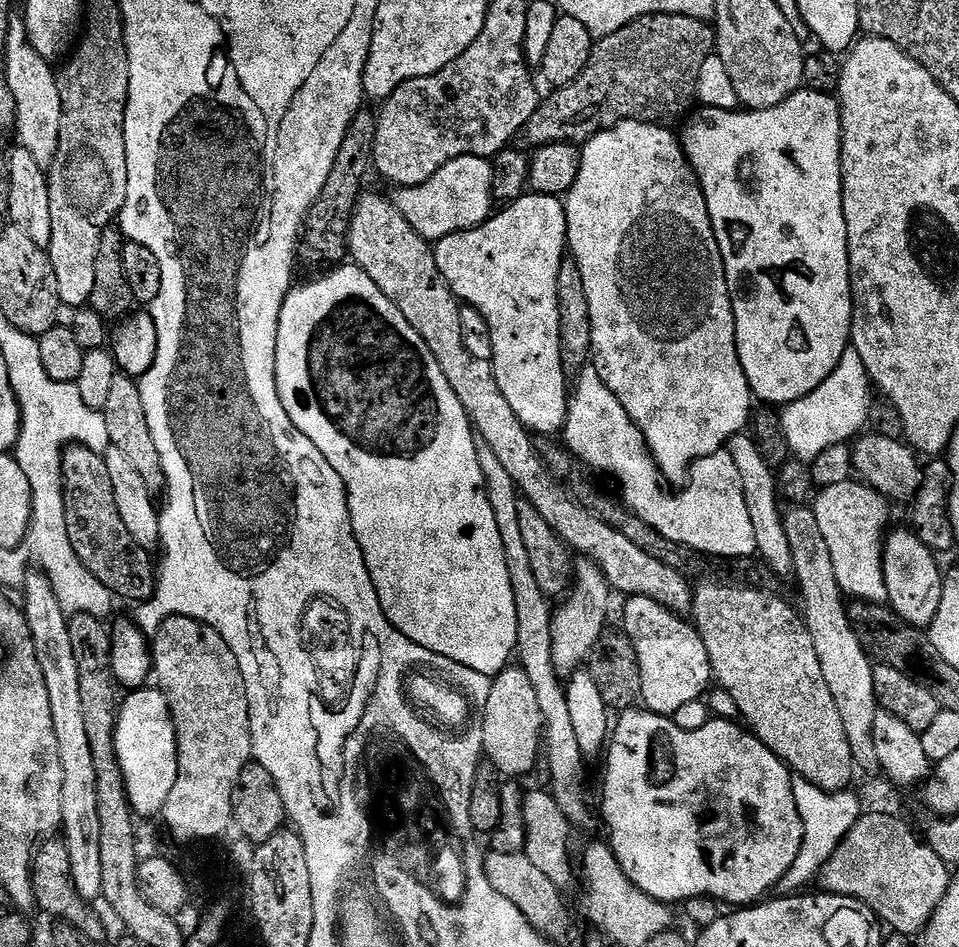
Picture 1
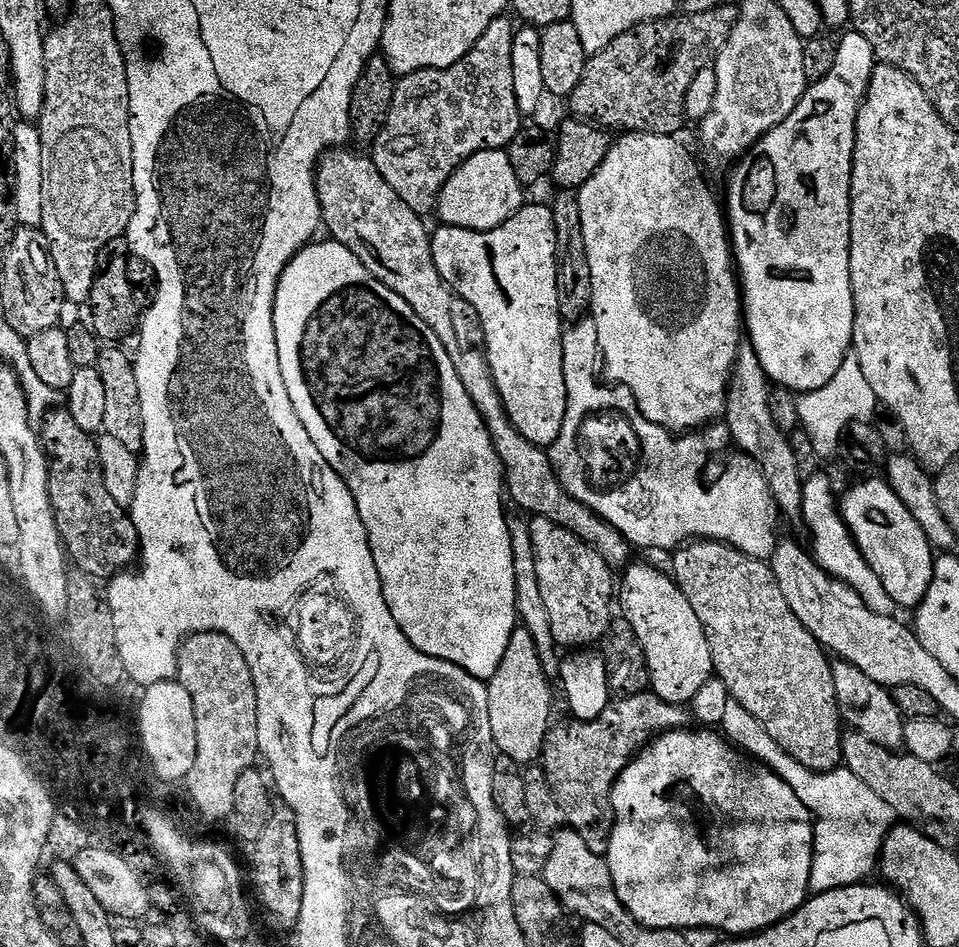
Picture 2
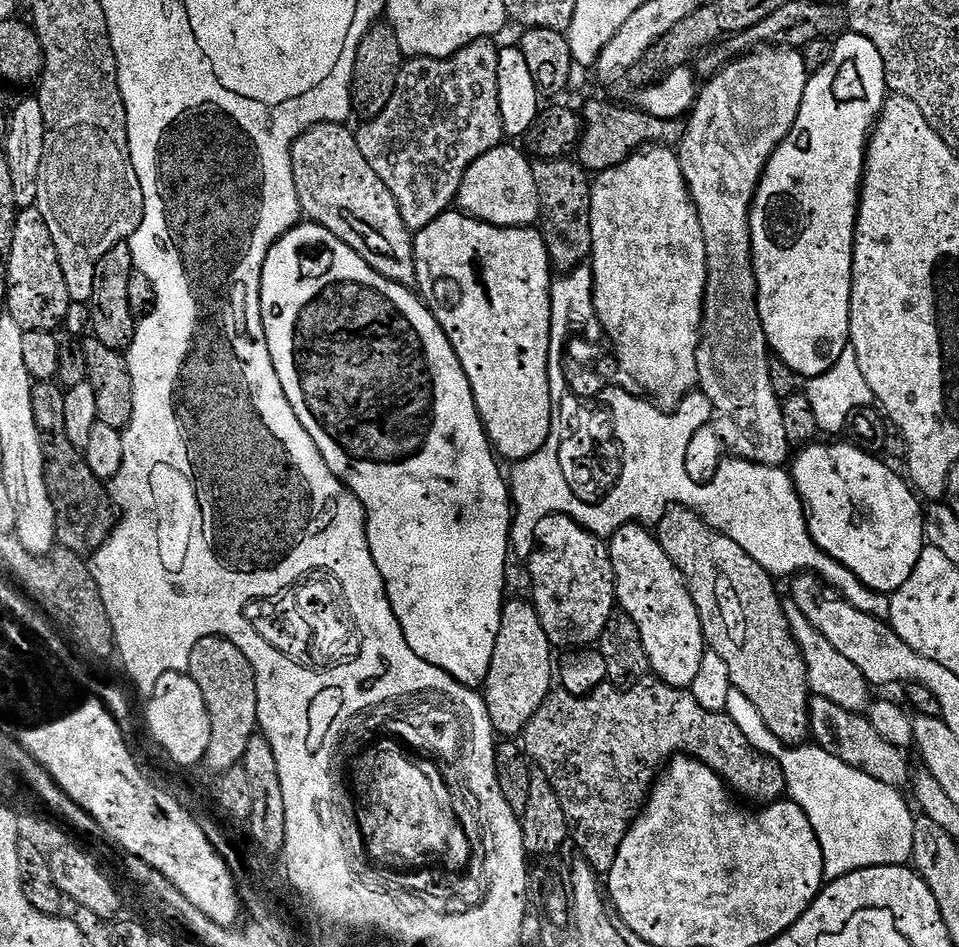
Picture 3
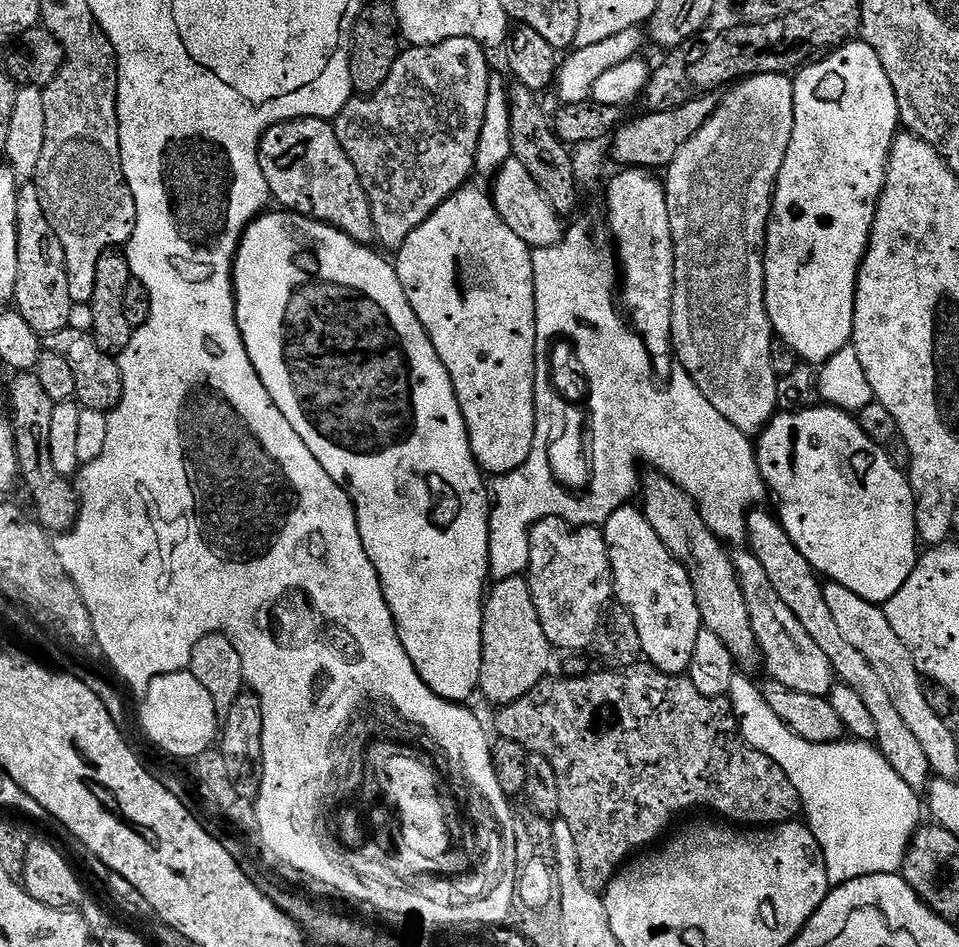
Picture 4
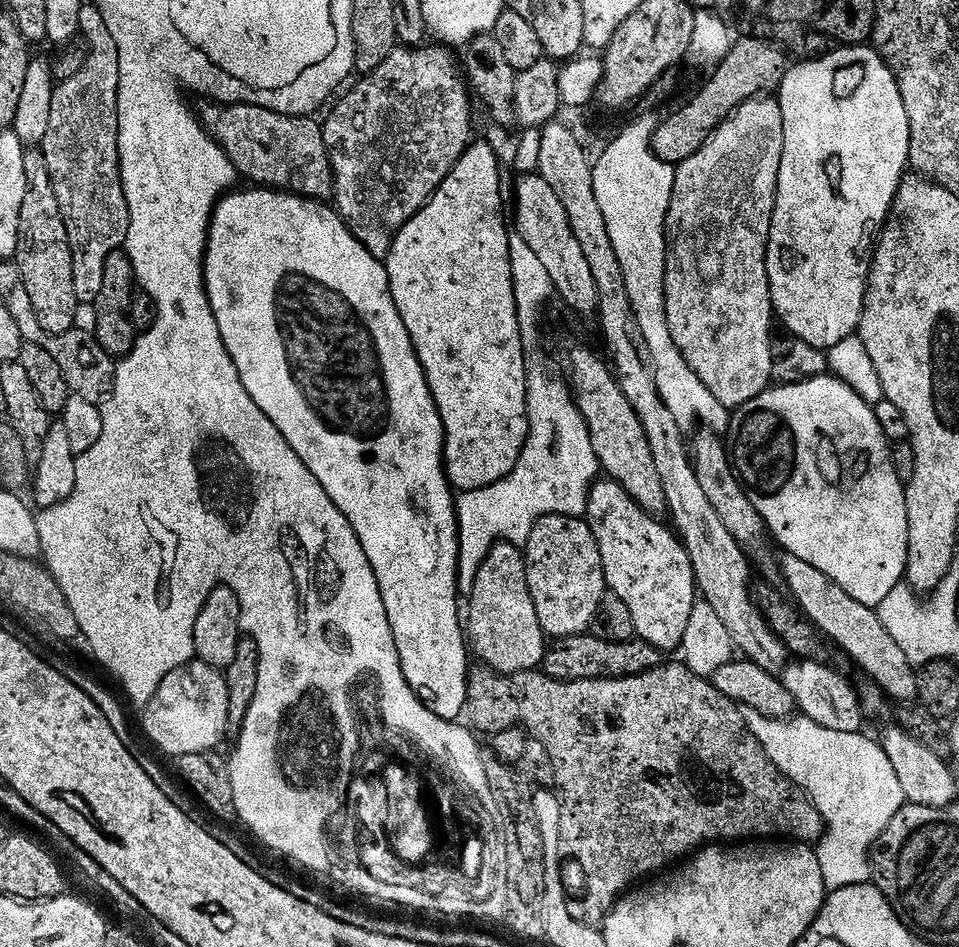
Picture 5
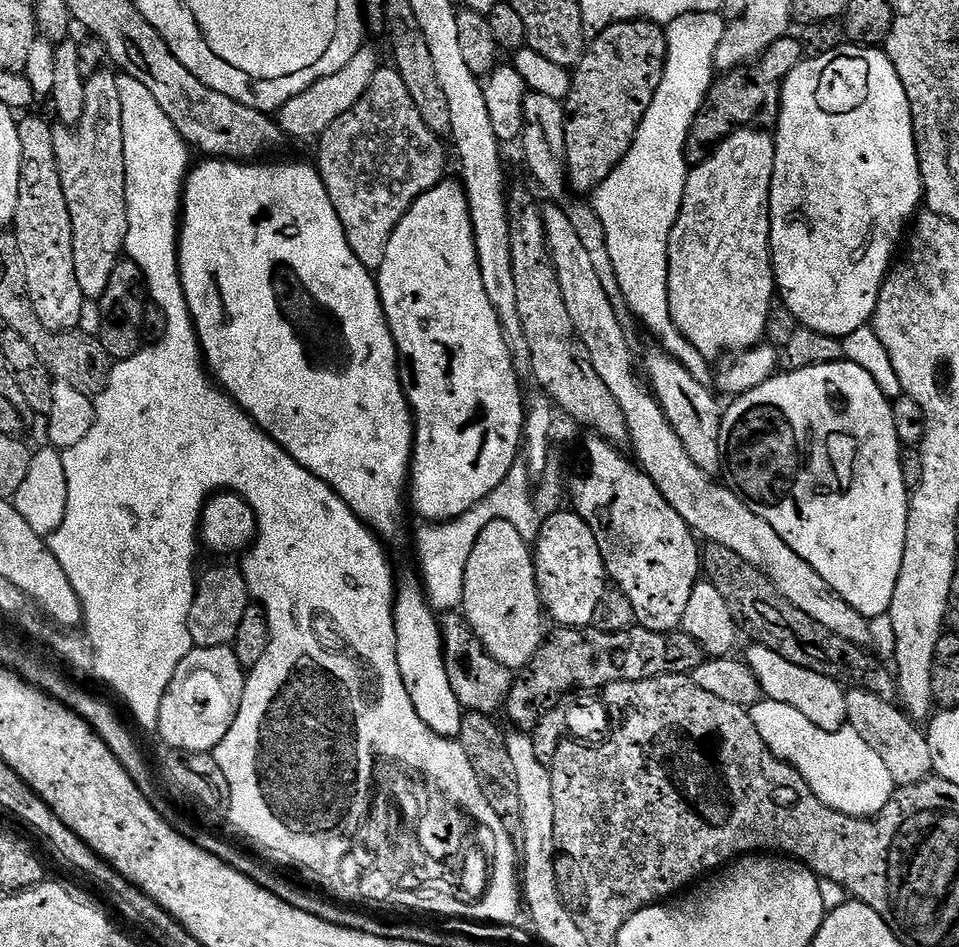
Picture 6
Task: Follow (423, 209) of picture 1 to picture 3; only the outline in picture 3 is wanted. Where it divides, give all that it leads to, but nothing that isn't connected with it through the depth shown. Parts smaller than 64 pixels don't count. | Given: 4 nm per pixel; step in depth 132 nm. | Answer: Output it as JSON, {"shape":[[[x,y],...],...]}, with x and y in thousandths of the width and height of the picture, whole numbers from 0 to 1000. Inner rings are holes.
{"shape":[[[520,152],[515,158],[503,163],[503,167],[498,167],[498,171],[486,180],[475,206],[475,215],[484,227],[492,228],[505,237],[520,241],[545,241],[562,233],[561,196],[555,183],[556,170],[545,159],[542,162],[540,157],[533,156],[532,152]]]}

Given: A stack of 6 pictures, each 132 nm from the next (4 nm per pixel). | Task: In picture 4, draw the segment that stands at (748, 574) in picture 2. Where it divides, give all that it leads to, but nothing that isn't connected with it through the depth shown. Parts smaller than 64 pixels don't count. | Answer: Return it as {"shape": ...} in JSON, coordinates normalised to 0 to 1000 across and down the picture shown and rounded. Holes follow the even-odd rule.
{"shape":[[[683,496],[677,497],[669,507],[669,540],[674,551],[682,555],[682,564],[690,568],[690,577],[703,585],[705,592],[717,601],[722,618],[726,624],[726,635],[730,641],[733,662],[753,674],[757,686],[761,686],[764,697],[776,707],[792,705],[795,694],[792,683],[782,657],[782,644],[778,644],[778,631],[770,615],[767,600],[754,570],[749,569],[736,555],[729,536],[699,505]]]}

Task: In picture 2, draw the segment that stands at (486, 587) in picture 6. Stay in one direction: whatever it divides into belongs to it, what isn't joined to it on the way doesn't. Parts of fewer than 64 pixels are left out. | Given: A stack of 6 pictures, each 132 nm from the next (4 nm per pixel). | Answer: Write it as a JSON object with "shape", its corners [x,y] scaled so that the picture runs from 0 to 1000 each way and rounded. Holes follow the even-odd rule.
{"shape":[[[539,661],[532,669],[528,691],[519,699],[513,717],[508,719],[509,744],[511,746],[511,767],[513,782],[522,798],[532,800],[543,809],[558,808],[567,793],[567,780],[576,757],[576,722],[577,719],[566,706],[565,695],[558,684],[557,673],[553,665]]]}

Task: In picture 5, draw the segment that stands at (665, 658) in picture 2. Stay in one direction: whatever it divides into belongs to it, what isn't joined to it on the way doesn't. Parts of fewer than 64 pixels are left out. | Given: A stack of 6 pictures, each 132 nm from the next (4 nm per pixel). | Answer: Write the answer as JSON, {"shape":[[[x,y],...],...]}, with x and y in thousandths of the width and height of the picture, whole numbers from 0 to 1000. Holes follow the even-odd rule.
{"shape":[[[633,505],[623,506],[617,513],[617,521],[613,523],[613,539],[611,548],[615,560],[619,564],[619,568],[624,572],[624,581],[628,585],[628,598],[630,599],[630,609],[634,616],[634,625],[639,629],[649,631],[649,636],[653,636],[653,640],[657,640],[657,649],[661,652],[661,661],[663,662],[663,672],[668,676],[673,676],[678,682],[687,684],[689,690],[697,691],[697,687],[708,685],[711,674],[715,669],[715,661],[719,657],[719,644],[724,644],[724,640],[728,637],[728,622],[726,620],[726,607],[722,601],[722,595],[717,588],[717,582],[713,580],[713,572],[708,565],[700,556],[697,558],[685,546],[679,545],[674,539],[669,539],[669,534],[665,534],[661,530],[661,526],[657,526],[657,522],[653,522],[653,517],[647,511],[641,511],[639,507]]]}

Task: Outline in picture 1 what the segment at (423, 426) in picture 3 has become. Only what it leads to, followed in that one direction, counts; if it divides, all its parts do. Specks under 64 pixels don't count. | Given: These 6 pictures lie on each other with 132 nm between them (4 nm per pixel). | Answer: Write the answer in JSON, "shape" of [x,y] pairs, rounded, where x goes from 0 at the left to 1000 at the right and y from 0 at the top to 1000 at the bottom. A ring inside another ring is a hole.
{"shape":[[[359,277],[345,285],[339,286],[335,296],[326,300],[306,303],[296,316],[290,340],[290,361],[288,362],[288,407],[298,429],[298,437],[302,437],[302,446],[336,475],[340,488],[348,492],[352,505],[357,505],[359,515],[363,520],[363,542],[367,548],[367,562],[380,586],[390,621],[394,627],[394,636],[400,645],[400,652],[409,658],[409,662],[424,676],[431,676],[446,688],[461,691],[490,707],[498,707],[498,712],[515,716],[520,710],[531,704],[539,687],[540,642],[537,640],[536,619],[533,618],[532,598],[529,597],[528,580],[520,564],[518,548],[511,526],[508,525],[508,509],[505,507],[502,474],[498,461],[493,453],[492,444],[486,437],[482,424],[478,424],[478,416],[473,416],[473,408],[465,403],[465,395],[461,395],[461,386],[457,386],[457,378],[448,374],[448,365],[419,336],[419,327],[411,323],[398,306],[370,278]]]}

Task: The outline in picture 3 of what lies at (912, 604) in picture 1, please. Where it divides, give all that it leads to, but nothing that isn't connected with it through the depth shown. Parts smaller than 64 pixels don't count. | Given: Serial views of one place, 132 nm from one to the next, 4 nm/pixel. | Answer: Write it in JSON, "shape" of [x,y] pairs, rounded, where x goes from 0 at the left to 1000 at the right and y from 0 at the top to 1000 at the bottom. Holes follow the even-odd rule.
{"shape":[[[848,467],[842,472],[835,472],[824,490],[824,502],[830,510],[830,521],[838,529],[843,562],[862,587],[870,589],[882,602],[886,602],[904,621],[912,625],[931,627],[953,607],[958,589],[966,578],[966,541],[962,535],[959,537],[960,525],[953,518],[950,510],[940,499],[938,504],[930,495],[933,493],[917,480],[903,477],[887,467],[855,468]]]}

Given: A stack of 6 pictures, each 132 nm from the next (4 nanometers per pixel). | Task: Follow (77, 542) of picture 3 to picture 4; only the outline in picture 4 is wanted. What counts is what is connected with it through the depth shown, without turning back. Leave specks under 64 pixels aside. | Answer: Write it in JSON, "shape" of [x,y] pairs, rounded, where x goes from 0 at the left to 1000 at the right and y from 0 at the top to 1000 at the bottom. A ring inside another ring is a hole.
{"shape":[[[34,392],[21,393],[15,398],[17,399],[10,408],[10,427],[14,435],[17,436],[13,447],[17,459],[18,479],[21,492],[20,502],[24,510],[26,511],[27,509],[35,524],[39,552],[45,554],[47,561],[52,564],[70,564],[75,561],[76,555],[78,555],[80,551],[80,543],[83,541],[83,533],[78,512],[70,504],[60,501],[56,493],[56,488],[53,487],[52,455],[55,441],[55,429],[58,424],[52,420],[52,416],[48,415],[48,411],[45,409],[44,403],[41,402]]]}

